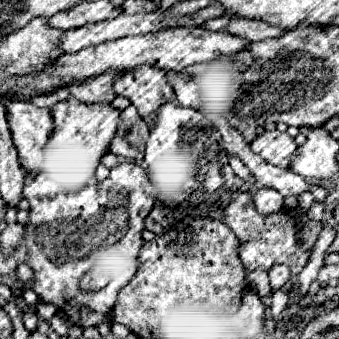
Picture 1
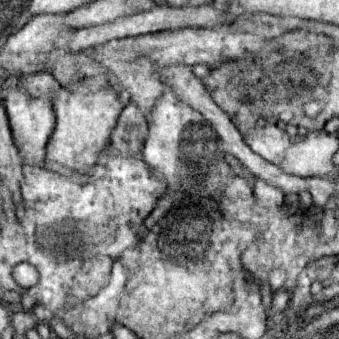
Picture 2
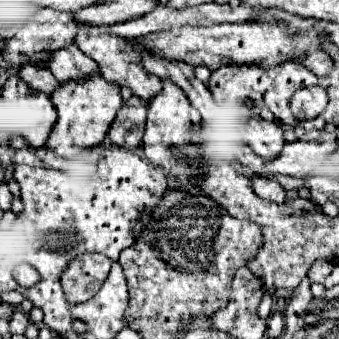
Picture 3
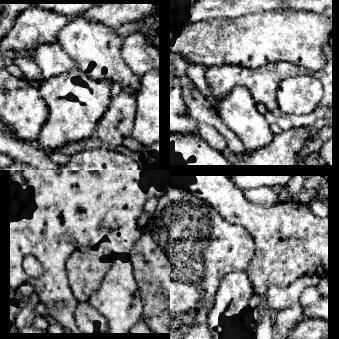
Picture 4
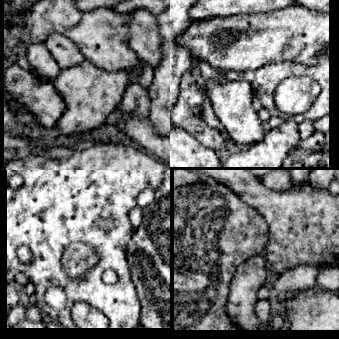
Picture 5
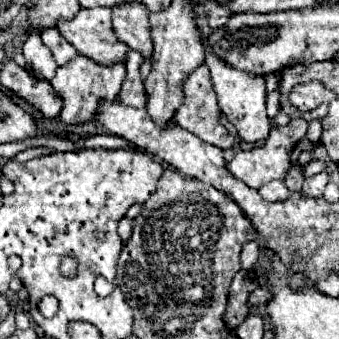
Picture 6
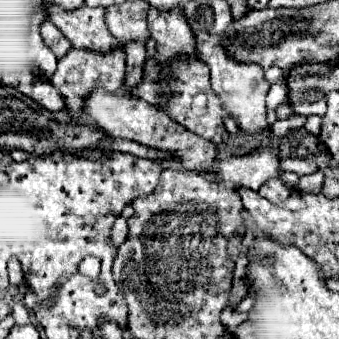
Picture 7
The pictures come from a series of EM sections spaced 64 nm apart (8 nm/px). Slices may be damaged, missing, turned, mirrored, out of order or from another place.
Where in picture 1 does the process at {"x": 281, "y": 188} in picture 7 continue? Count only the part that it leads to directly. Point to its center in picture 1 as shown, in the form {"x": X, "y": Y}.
{"x": 268, "y": 201}

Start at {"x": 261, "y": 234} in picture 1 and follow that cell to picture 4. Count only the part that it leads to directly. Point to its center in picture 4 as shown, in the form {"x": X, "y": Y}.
{"x": 290, "y": 241}

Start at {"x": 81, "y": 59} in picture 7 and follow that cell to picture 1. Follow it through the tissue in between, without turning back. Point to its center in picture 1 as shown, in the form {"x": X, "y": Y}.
{"x": 83, "y": 133}

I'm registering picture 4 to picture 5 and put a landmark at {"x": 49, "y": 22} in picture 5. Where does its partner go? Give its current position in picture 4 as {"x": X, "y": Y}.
{"x": 35, "y": 25}

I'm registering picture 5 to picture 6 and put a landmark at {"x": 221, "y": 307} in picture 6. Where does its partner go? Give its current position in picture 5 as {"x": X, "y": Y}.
{"x": 225, "y": 297}

